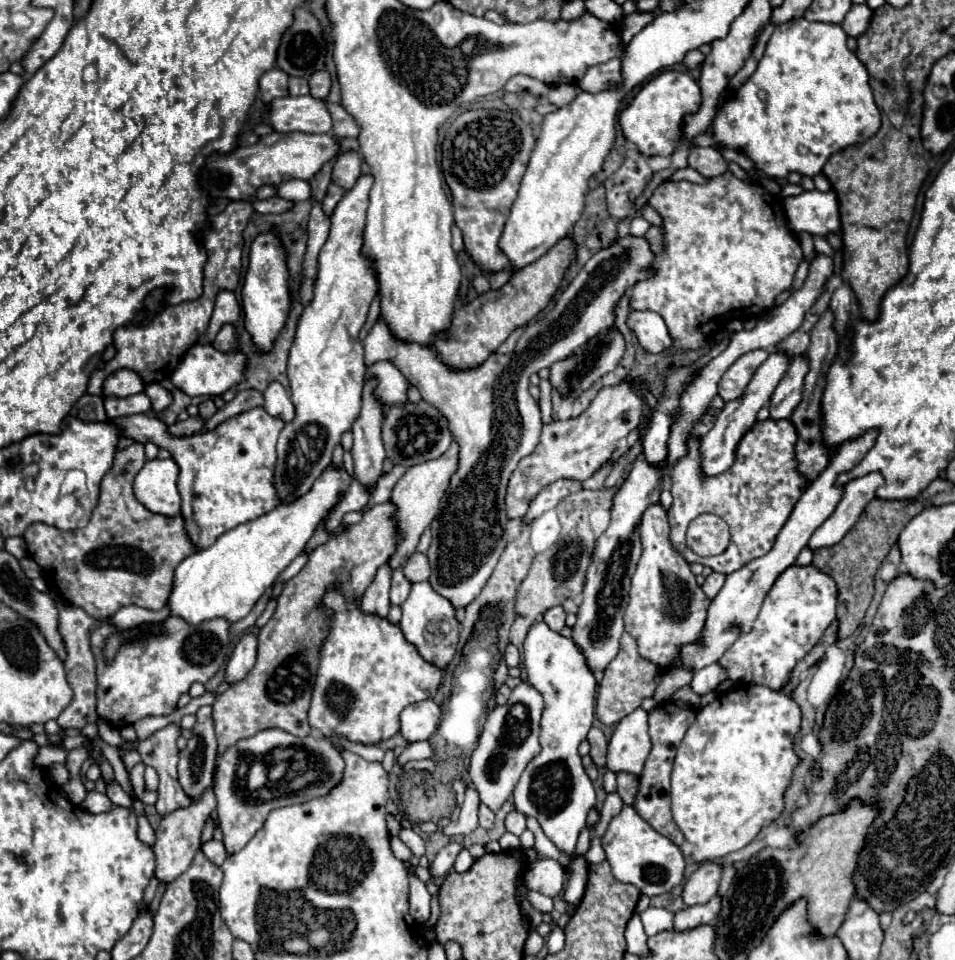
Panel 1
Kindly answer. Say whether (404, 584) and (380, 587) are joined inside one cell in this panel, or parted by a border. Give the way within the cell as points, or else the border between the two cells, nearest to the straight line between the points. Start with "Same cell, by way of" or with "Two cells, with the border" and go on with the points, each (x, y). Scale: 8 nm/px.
Two cells, with the border (391, 604), (389, 594), (391, 589), (391, 578), (393, 575), (393, 570)

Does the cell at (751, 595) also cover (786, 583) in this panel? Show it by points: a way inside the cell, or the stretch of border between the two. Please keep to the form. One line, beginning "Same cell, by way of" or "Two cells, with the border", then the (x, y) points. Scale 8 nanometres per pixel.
Two cells, with the border (740, 633), (749, 633), (752, 630), (768, 591), (770, 591), (776, 579), (780, 576), (780, 573), (785, 571), (790, 565), (795, 564)

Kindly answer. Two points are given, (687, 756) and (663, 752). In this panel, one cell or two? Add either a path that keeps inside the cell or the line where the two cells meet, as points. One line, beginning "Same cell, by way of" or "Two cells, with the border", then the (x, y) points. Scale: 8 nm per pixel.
Two cells, with the border (684, 836), (672, 815), (671, 774), (678, 747), (686, 731), (696, 720), (697, 710)

